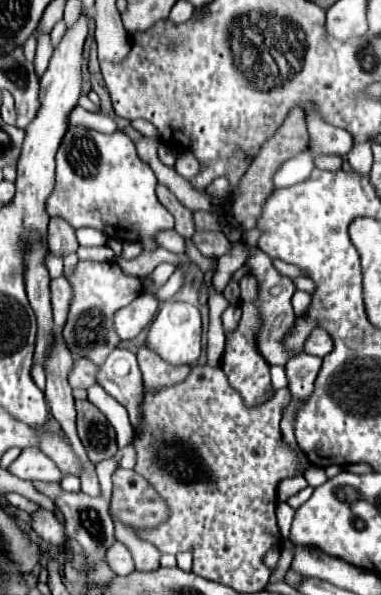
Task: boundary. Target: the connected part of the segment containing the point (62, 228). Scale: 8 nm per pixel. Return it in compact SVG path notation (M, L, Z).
M50 217L48 225L48 247L54 255L66 255L78 249L76 231L64 217Z

